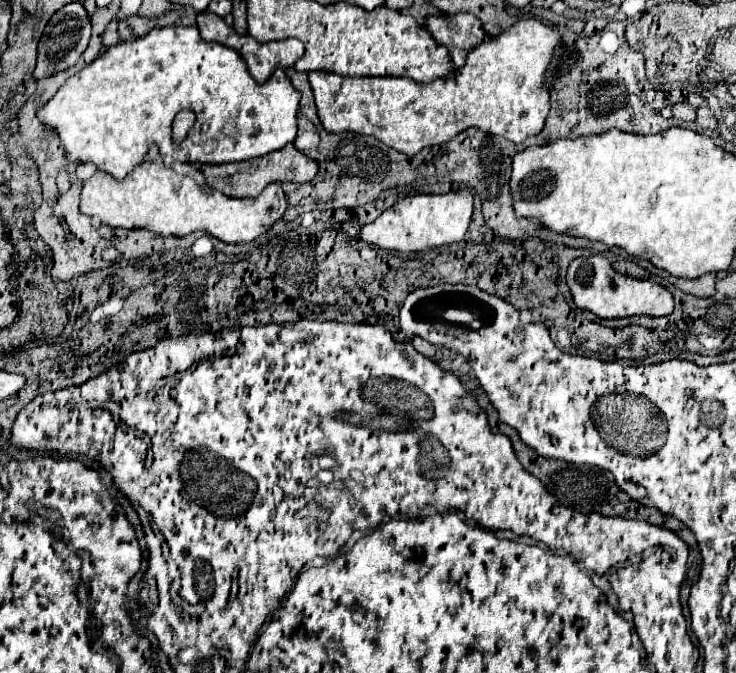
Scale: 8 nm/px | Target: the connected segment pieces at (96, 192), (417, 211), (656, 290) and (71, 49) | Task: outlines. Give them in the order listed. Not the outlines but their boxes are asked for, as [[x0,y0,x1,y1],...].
[[79,145,287,243],[361,191,473,253],[567,255,673,319],[33,3,91,79]]

